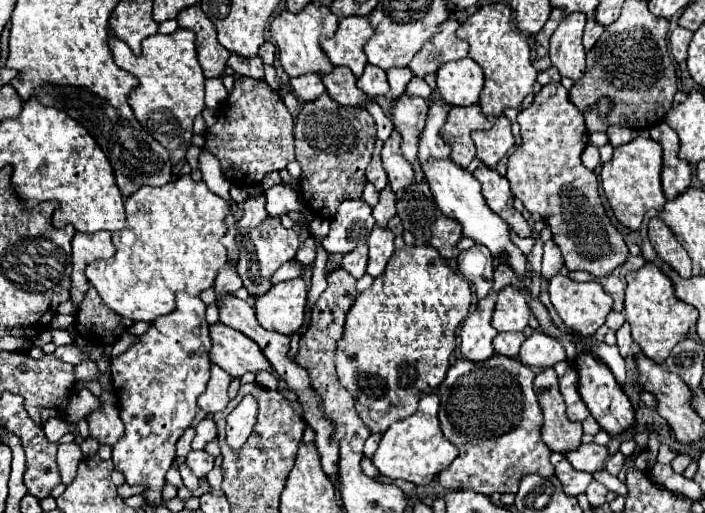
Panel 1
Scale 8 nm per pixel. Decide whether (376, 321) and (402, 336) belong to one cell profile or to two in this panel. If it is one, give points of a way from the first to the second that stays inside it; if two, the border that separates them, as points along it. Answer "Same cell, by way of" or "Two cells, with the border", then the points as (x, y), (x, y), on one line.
Same cell, by way of (393, 321)

